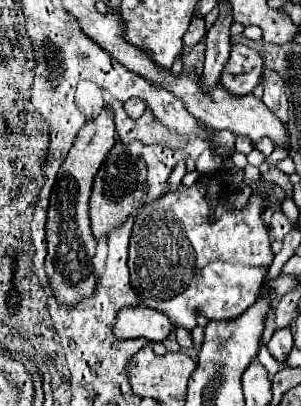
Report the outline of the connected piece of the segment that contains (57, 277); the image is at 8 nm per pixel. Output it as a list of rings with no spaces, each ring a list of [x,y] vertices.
[[[104,109],[96,119],[88,121],[80,129],[74,145],[70,147],[56,175],[56,185],[52,189],[48,215],[46,215],[48,253],[46,253],[44,269],[50,279],[52,293],[60,305],[78,305],[94,293],[96,279],[94,279],[92,259],[96,253],[96,239],[90,233],[88,199],[92,191],[92,179],[96,177],[96,171],[104,163],[114,143],[116,143],[114,115],[110,109]]]

